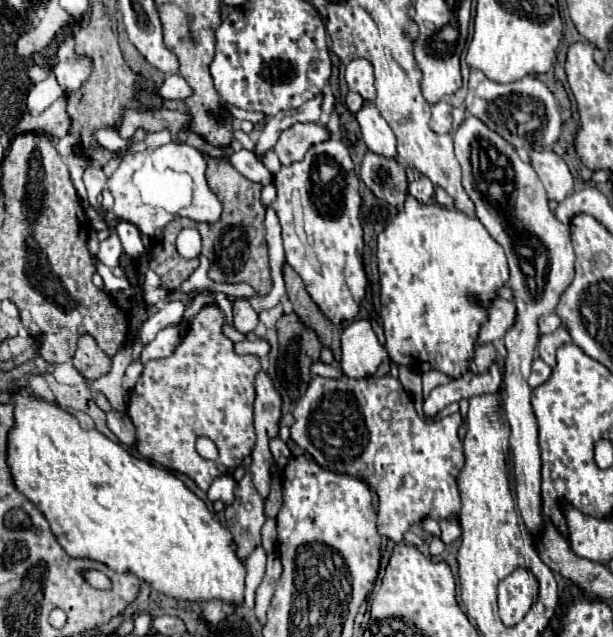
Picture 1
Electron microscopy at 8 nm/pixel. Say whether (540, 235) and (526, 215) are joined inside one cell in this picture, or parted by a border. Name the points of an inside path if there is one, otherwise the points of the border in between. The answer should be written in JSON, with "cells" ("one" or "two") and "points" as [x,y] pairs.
{"cells":"one","points":[[536,223]]}

